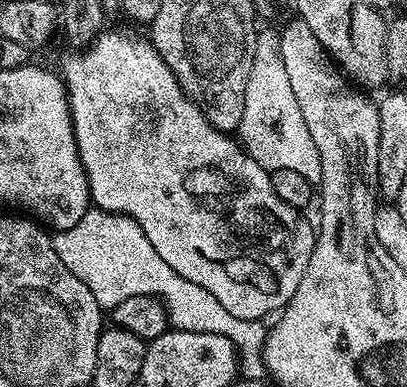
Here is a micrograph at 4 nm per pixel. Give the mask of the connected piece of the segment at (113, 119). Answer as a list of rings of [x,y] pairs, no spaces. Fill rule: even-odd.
[[[109,29],[79,51],[83,53],[65,58],[61,68],[92,206],[132,217],[145,231],[145,239],[153,243],[153,251],[177,275],[197,283],[197,287],[205,287],[229,315],[251,323],[271,312],[282,311],[293,299],[309,267],[316,226],[273,191],[271,173],[261,168],[234,136],[222,133],[205,119],[146,36]]]

